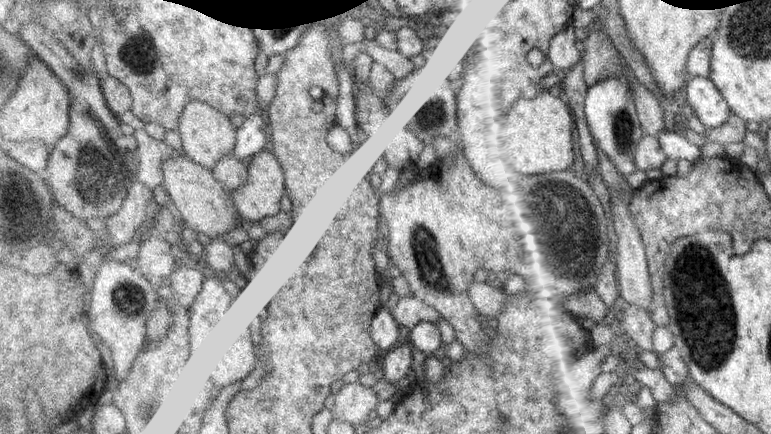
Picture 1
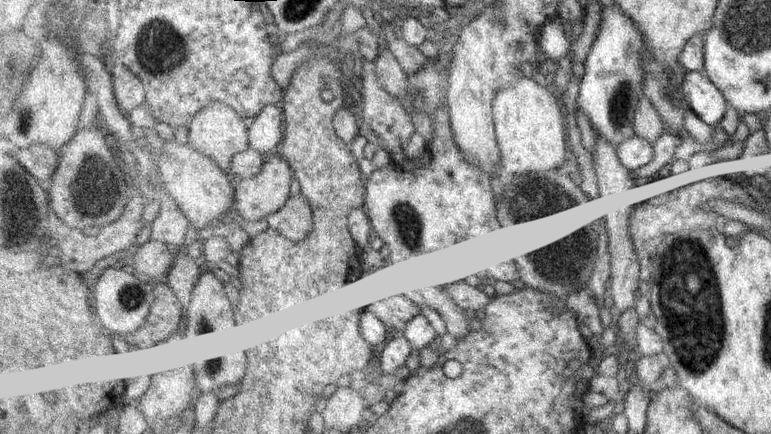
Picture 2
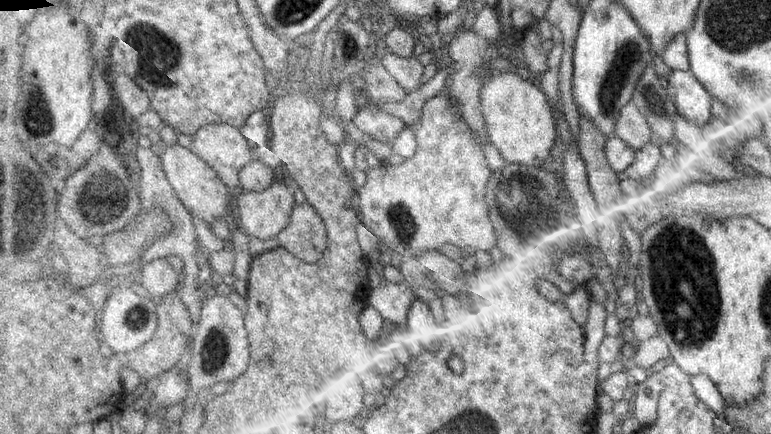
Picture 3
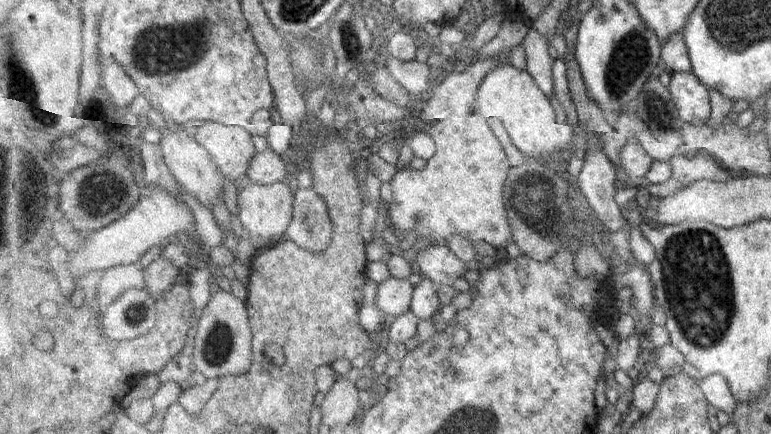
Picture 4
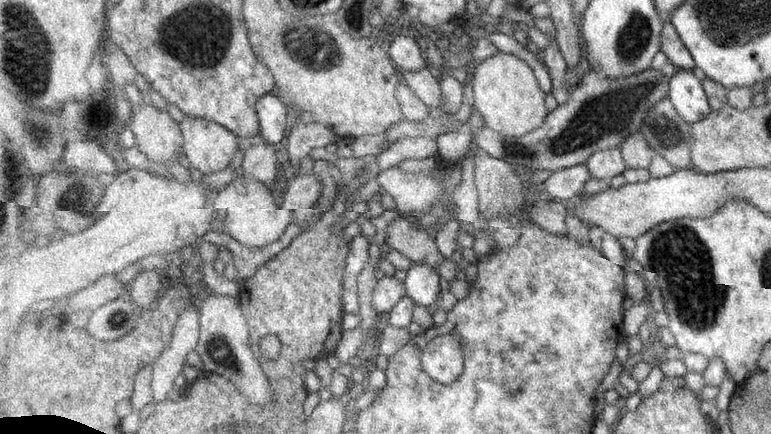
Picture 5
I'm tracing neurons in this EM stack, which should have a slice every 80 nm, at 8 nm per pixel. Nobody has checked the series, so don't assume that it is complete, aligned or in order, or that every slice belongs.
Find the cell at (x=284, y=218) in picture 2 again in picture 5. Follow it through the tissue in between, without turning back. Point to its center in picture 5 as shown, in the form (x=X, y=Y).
(x=301, y=195)

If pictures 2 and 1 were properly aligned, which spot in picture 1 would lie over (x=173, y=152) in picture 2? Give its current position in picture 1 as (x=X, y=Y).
(x=164, y=151)

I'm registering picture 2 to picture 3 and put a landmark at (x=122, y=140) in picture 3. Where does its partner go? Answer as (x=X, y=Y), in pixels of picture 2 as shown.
(x=113, y=134)

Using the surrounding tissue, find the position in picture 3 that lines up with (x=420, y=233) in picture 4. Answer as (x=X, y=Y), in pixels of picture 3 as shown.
(x=399, y=229)

